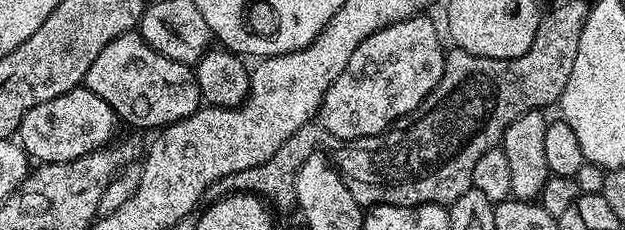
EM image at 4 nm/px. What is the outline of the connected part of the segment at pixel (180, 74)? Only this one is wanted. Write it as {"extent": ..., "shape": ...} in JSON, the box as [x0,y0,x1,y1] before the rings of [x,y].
{"extent":[85,30,201,130],"shape":[[[135,30],[113,38],[113,42],[93,58],[85,87],[105,98],[122,123],[124,120],[135,128],[162,130],[198,112],[201,107],[194,67],[157,54]]]}

